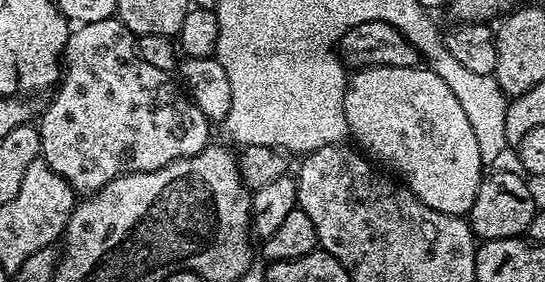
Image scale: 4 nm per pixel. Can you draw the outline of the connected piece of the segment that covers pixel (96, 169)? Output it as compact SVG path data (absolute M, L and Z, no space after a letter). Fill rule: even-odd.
M118 18L82 24L68 33L62 57L62 75L58 87L51 93L52 101L44 117L38 120L38 127L41 157L50 170L66 178L77 194L102 190L102 186L114 178L131 172L158 170L178 158L190 158L210 143L210 122L202 110L198 110L192 97L169 73L157 70L143 60L136 42L137 37Z

